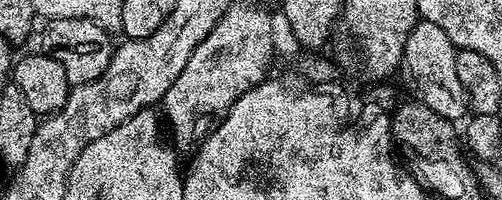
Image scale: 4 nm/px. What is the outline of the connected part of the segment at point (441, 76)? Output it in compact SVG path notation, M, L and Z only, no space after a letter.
M419 19L407 37L403 60L405 69L408 68L416 84L419 99L432 111L453 122L458 122L460 118L465 119L470 112L468 93L458 79L456 52L456 46L438 24Z

